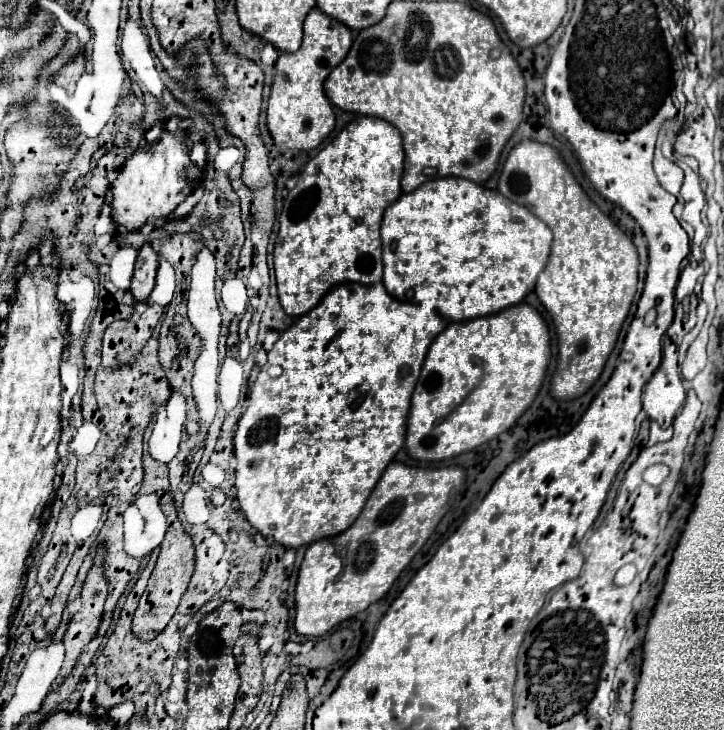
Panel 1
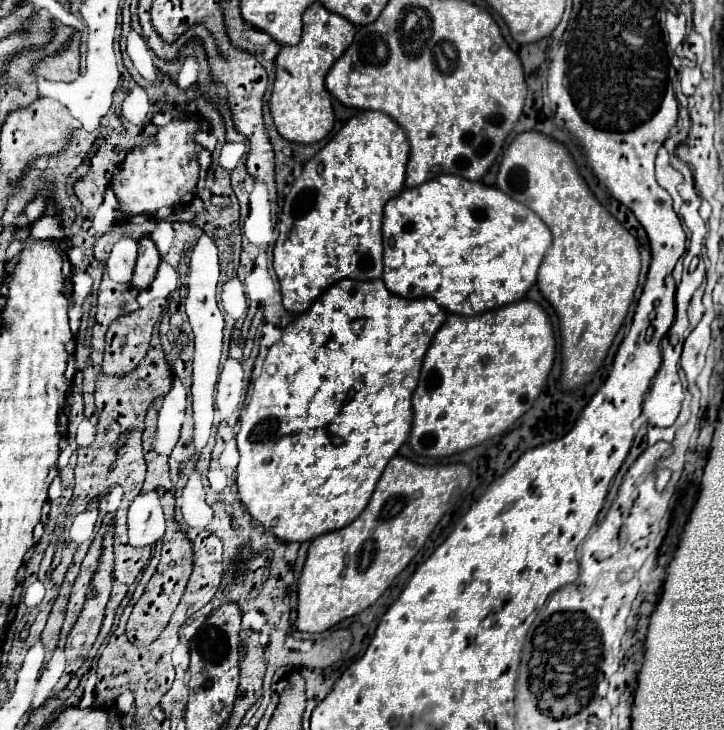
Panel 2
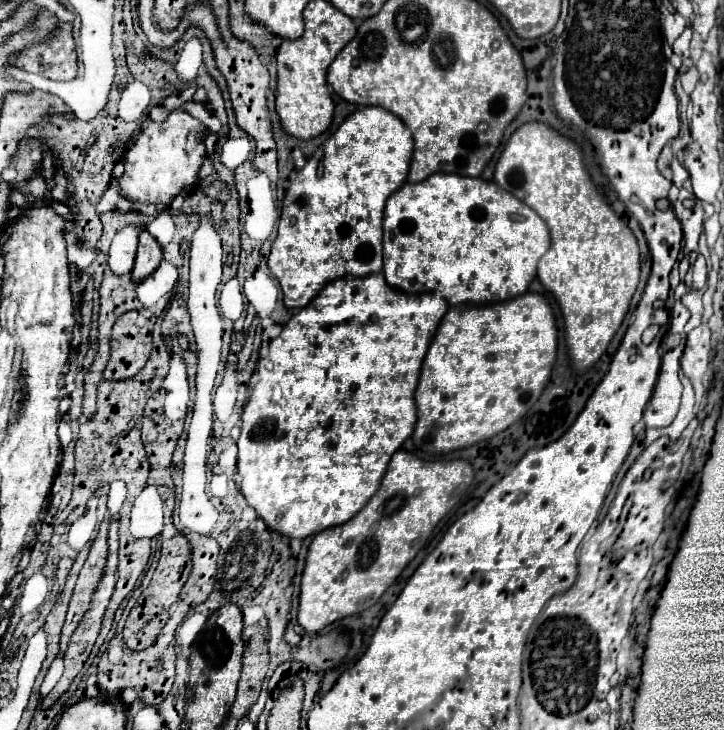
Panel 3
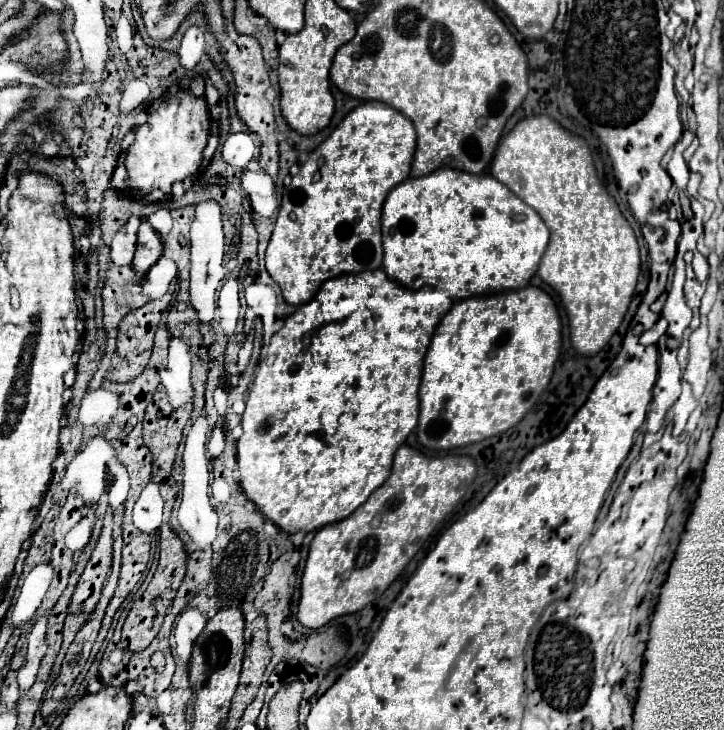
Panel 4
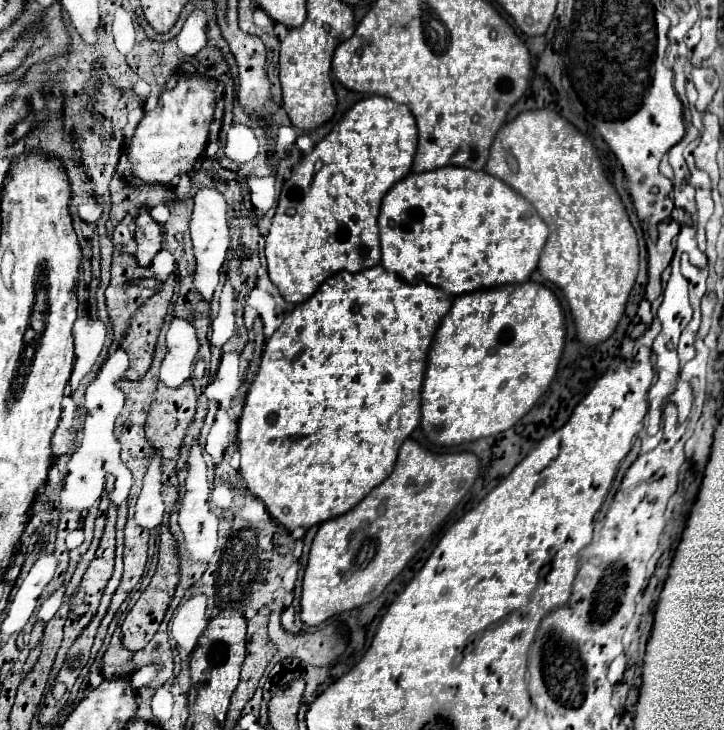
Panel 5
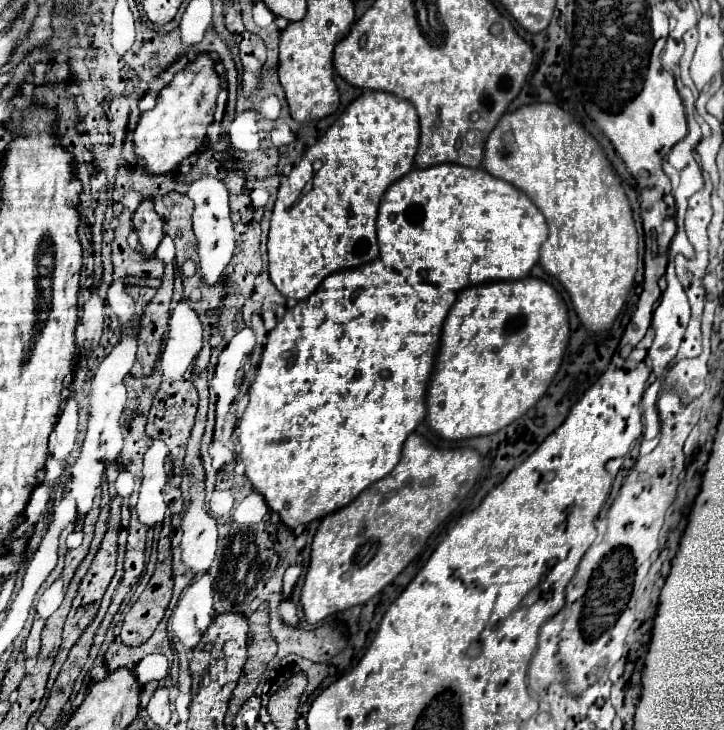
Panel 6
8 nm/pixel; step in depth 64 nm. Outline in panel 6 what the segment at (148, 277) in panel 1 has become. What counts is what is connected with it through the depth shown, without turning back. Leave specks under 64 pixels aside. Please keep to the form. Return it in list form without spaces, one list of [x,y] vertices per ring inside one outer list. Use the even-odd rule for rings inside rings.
[[[144,198],[132,216],[134,230],[140,236],[144,256],[152,256],[164,236],[164,220],[158,216],[152,198]]]

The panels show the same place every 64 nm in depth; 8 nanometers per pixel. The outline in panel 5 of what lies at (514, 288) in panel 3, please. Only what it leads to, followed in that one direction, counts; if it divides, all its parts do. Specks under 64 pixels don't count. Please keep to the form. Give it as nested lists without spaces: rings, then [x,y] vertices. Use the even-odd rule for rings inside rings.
[[[442,166],[430,172],[412,172],[394,184],[380,206],[378,216],[382,266],[402,280],[428,282],[454,296],[504,284],[526,282],[538,266],[538,256],[548,238],[548,226],[534,206],[500,178],[484,170]]]

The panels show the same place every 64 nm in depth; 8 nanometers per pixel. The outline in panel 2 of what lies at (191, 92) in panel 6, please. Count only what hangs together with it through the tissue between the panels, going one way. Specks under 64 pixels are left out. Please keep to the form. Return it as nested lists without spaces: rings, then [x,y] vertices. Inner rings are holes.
[[[172,118],[170,124],[158,126],[154,136],[146,136],[140,146],[130,150],[122,162],[120,174],[114,176],[112,186],[130,216],[152,214],[160,208],[170,208],[196,188],[198,182],[198,154],[204,150],[194,138],[200,132],[200,122],[190,118]]]

